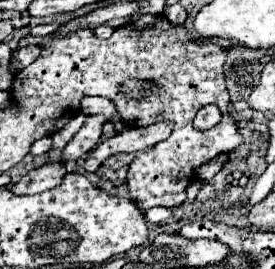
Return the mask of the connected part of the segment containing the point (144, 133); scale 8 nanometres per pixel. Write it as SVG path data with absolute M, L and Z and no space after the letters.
M160 122L146 128L126 128L112 138L104 138L84 160L84 168L94 172L104 160L120 152L144 152L172 132L172 122Z

